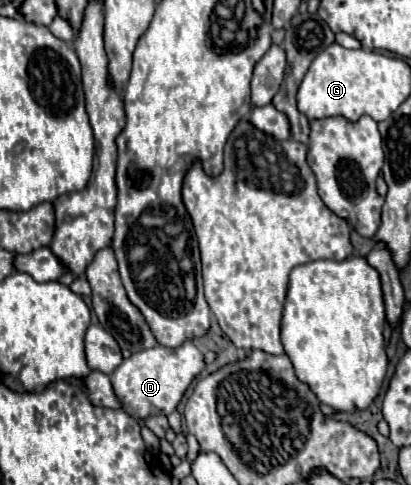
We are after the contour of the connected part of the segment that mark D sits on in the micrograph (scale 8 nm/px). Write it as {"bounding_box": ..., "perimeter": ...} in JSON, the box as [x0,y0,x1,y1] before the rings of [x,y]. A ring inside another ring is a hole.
{"bounding_box":[111,340,205,418],"perimeter":[[[187,340],[185,344],[177,348],[163,348],[161,344],[135,352],[133,356],[125,358],[117,372],[111,374],[111,384],[115,394],[123,402],[123,410],[127,414],[133,414],[135,418],[147,418],[151,414],[165,414],[169,416],[179,400],[183,398],[185,390],[193,382],[193,378],[205,368],[203,352],[193,344],[193,340]]]}

